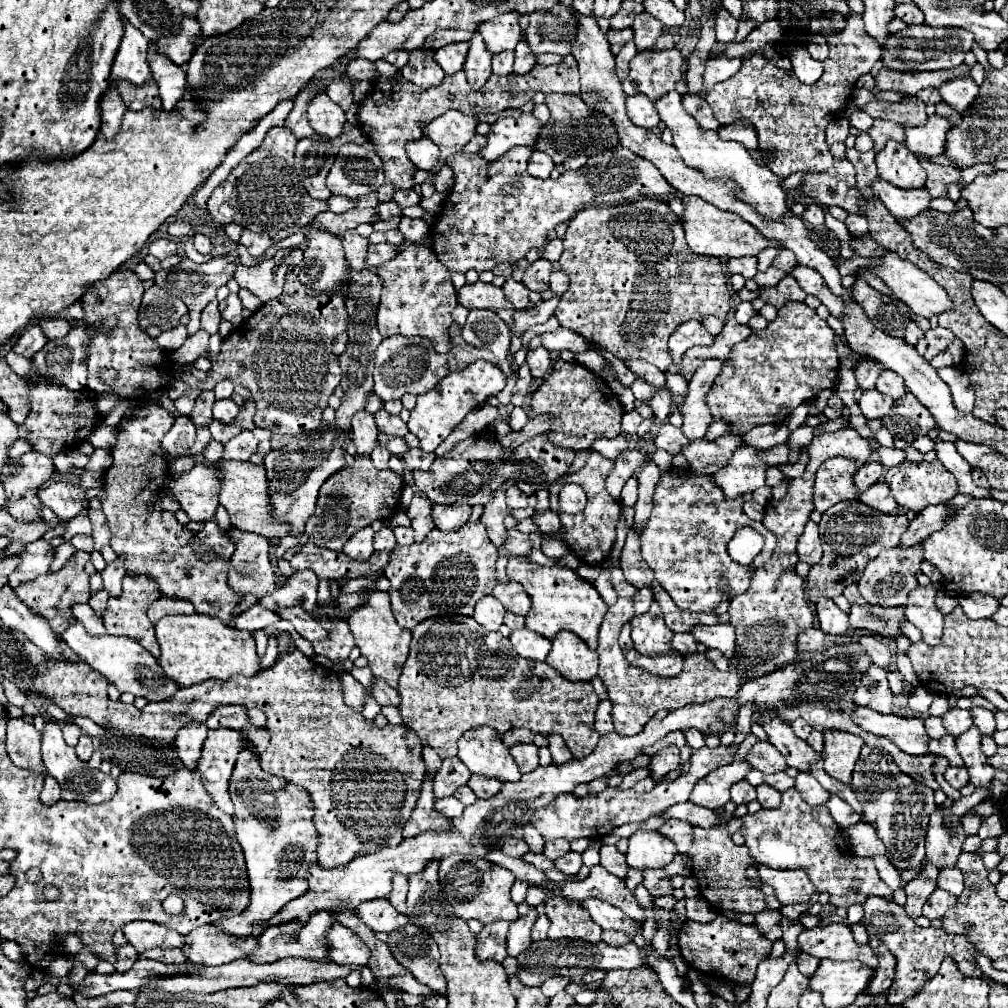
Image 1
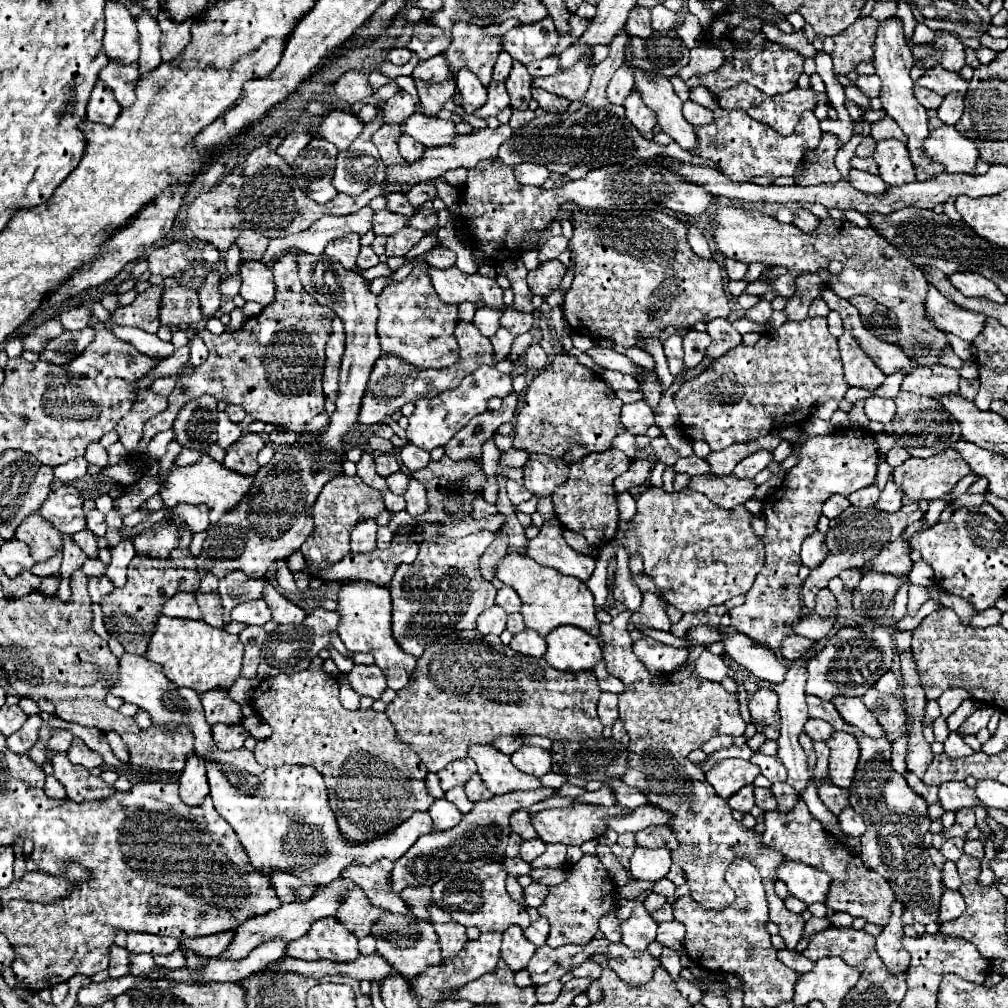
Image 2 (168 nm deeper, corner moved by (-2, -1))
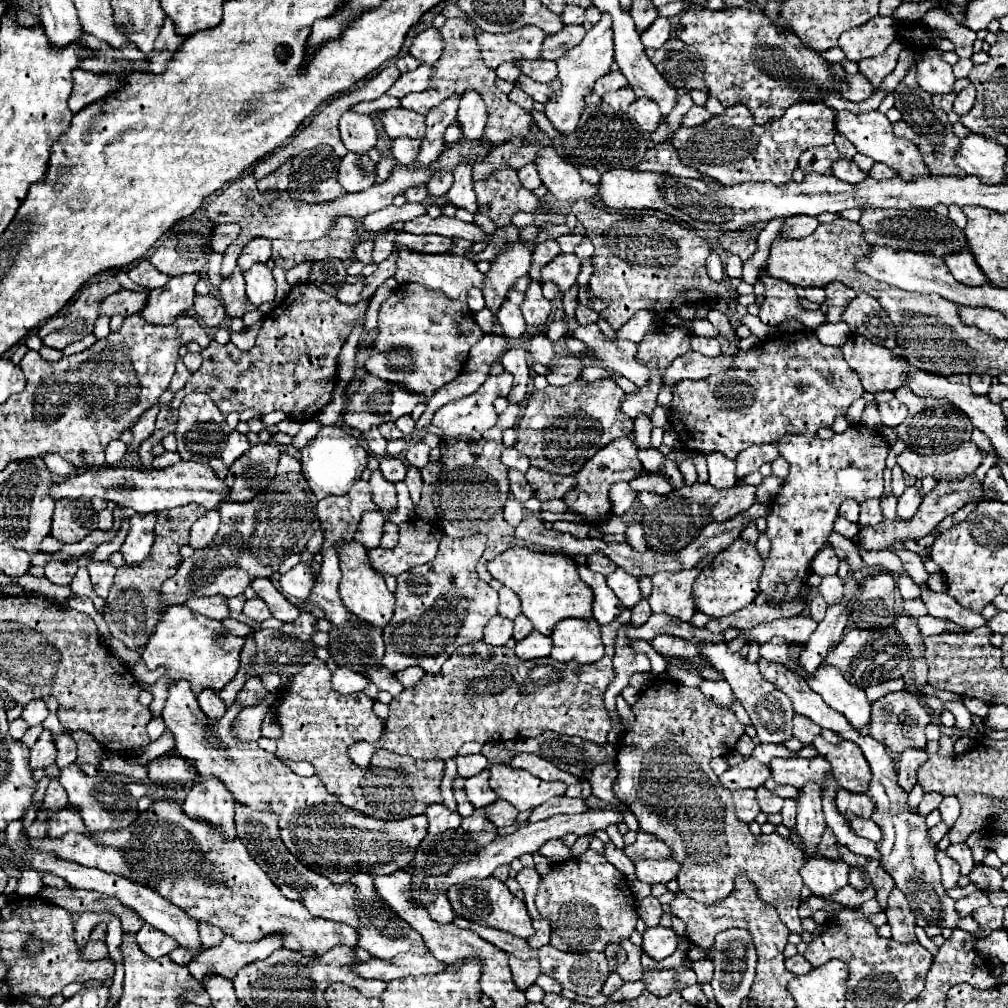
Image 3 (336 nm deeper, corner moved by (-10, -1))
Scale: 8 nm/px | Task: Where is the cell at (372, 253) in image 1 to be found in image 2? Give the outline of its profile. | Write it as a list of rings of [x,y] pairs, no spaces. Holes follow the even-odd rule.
[[[362,246],[360,254],[358,254],[358,260],[356,260],[356,266],[358,266],[358,268],[362,268],[362,270],[366,270],[366,268],[376,266],[378,262],[380,262],[380,260],[378,260],[376,252],[372,250],[372,246]]]

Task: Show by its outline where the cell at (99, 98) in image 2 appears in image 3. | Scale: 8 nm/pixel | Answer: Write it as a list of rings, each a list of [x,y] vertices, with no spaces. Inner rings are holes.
[[[76,68],[72,72],[74,78],[74,88],[72,88],[72,98],[70,98],[70,110],[76,114],[84,106],[108,96],[108,92],[120,88],[120,80],[116,74],[92,74],[84,72],[82,68]]]

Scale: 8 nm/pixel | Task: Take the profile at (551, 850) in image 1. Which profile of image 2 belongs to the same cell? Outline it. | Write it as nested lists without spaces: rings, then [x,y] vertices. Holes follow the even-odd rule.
[[[548,844],[546,852],[532,862],[532,868],[558,866],[558,864],[564,864],[564,862],[566,862],[566,846],[562,846],[562,844]]]

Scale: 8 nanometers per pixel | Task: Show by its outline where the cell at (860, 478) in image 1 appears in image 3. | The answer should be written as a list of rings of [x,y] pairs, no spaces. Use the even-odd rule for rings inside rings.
[[[868,500],[868,502],[862,502],[860,504],[860,520],[858,520],[858,524],[860,526],[876,526],[876,524],[880,524],[880,520],[884,520],[882,518],[882,510],[880,510],[880,500]]]

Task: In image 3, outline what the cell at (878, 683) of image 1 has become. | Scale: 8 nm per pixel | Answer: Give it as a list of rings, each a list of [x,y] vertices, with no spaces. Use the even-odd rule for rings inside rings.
[[[904,690],[900,692],[892,692],[880,700],[876,700],[872,704],[872,718],[870,718],[870,736],[878,742],[882,742],[888,752],[892,752],[894,756],[900,756],[904,750],[908,748],[918,748],[924,750],[926,748],[926,734],[924,728],[930,724],[930,714],[926,712],[926,708],[918,702],[918,698],[914,698],[912,694],[906,694]]]

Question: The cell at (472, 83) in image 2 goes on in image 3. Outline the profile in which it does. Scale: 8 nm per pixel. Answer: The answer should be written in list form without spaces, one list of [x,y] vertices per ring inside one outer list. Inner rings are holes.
[[[468,90],[460,100],[460,108],[456,116],[456,122],[462,128],[464,142],[480,140],[484,136],[486,120],[488,120],[488,114],[486,114],[484,100],[474,90]]]

